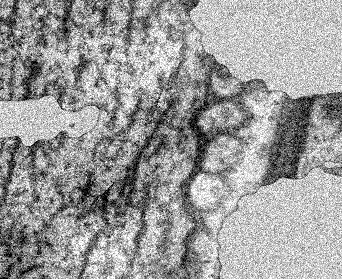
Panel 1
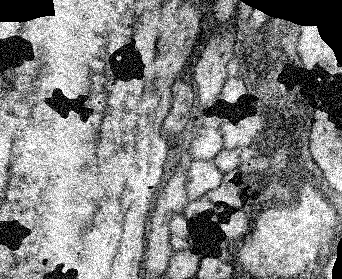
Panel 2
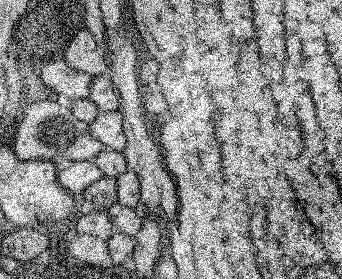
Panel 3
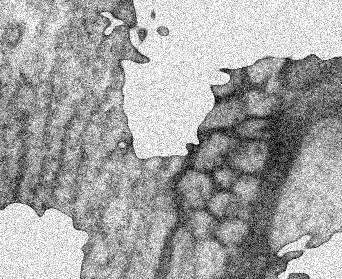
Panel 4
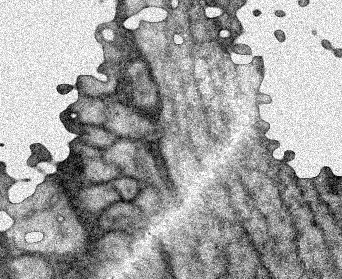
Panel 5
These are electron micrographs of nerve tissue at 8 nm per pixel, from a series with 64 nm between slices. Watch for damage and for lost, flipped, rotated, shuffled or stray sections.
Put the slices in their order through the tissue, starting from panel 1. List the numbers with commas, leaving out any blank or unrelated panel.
1, 4, 5, 2, 3

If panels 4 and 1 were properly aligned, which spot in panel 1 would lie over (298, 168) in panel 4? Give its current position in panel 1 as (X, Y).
(314, 140)

